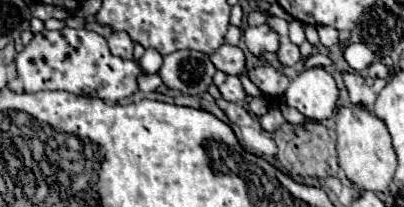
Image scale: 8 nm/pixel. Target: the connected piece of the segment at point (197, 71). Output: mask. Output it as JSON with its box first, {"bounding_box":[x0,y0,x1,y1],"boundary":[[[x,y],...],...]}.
{"bounding_box":[159,51,215,95],"boundary":[[[175,51],[163,57],[163,65],[159,69],[159,77],[163,85],[183,95],[203,95],[211,79],[215,75],[215,67],[205,53],[199,51]]]}

